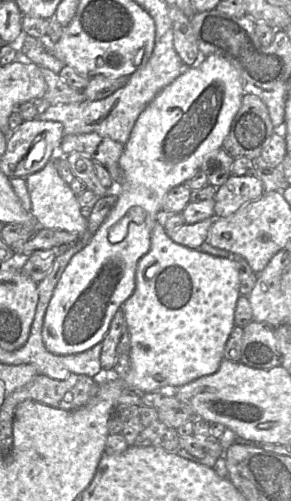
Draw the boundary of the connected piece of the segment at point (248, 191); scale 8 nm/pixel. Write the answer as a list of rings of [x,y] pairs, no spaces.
[[[255,175],[235,176],[217,188],[214,196],[214,217],[228,217],[245,204],[260,198],[264,193],[262,181]]]

